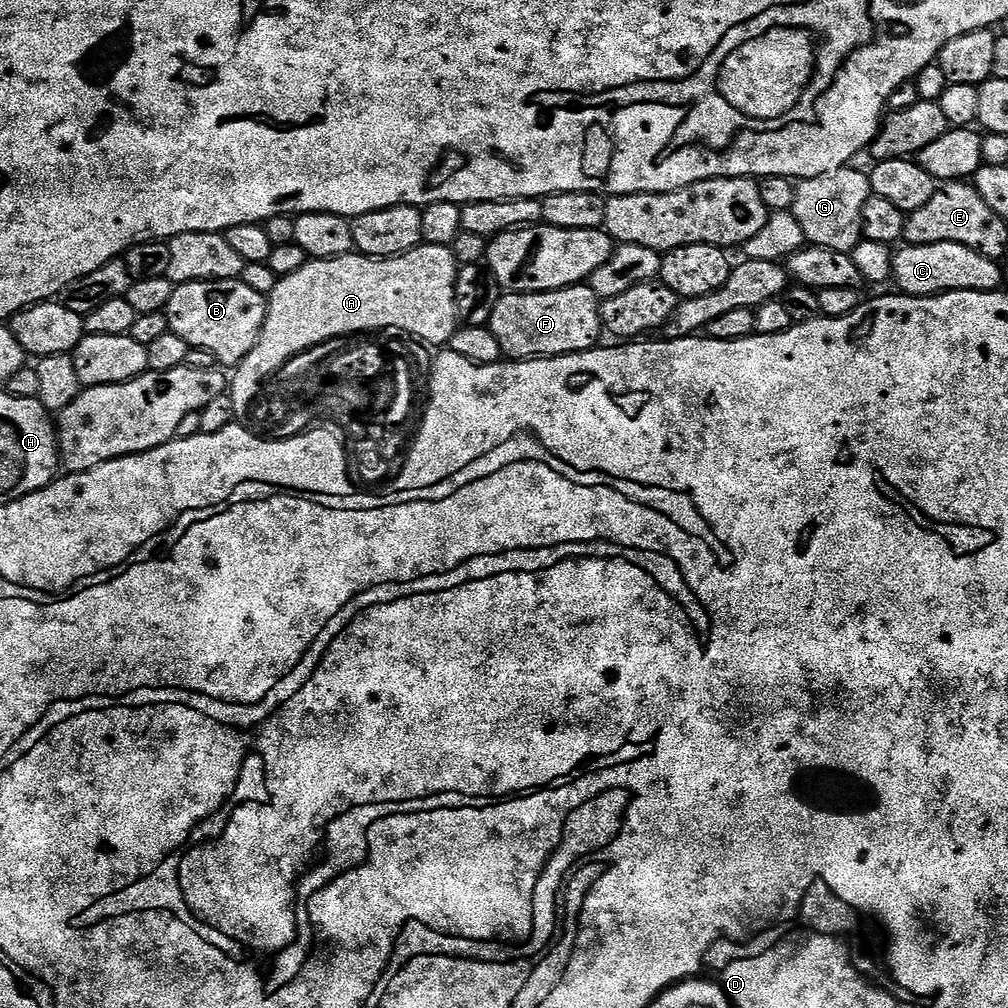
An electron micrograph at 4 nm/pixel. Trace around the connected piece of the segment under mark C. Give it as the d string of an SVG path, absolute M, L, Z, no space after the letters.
M954 242L908 244L893 257L892 280L906 296L938 296L941 292L994 292L1004 276L995 259Z

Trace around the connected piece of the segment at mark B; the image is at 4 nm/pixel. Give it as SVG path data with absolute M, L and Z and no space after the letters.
M243 279L177 284L166 309L168 327L188 343L189 349L209 352L221 365L239 366L260 341L268 318L268 302L269 297L250 290Z

